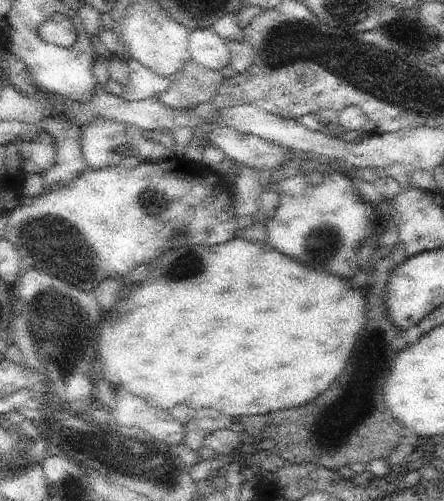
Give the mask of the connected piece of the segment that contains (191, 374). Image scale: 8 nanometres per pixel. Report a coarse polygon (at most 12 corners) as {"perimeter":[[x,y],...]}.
{"perimeter":[[269,243],[166,252],[114,388],[238,420],[344,372],[368,302]]}

